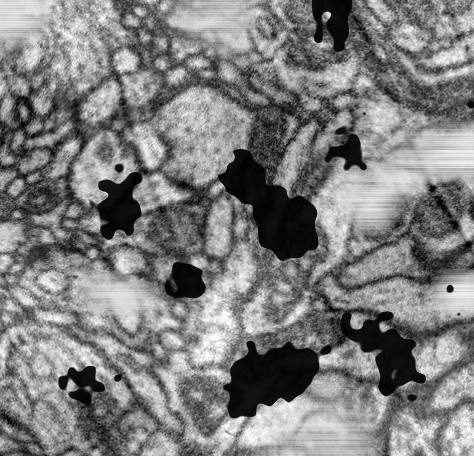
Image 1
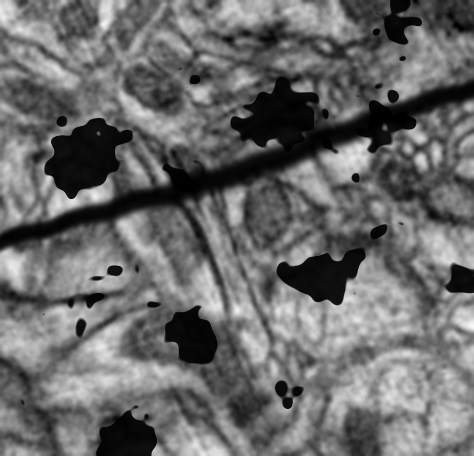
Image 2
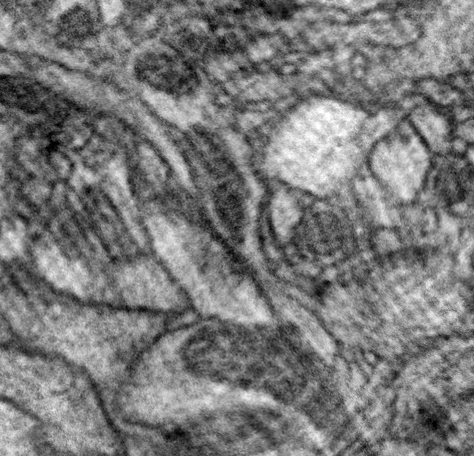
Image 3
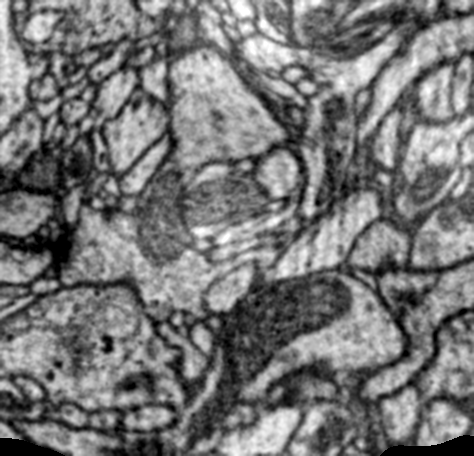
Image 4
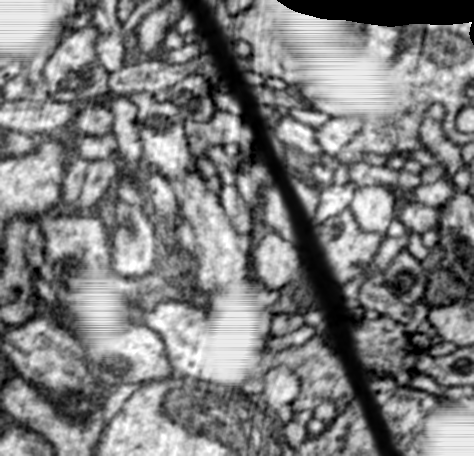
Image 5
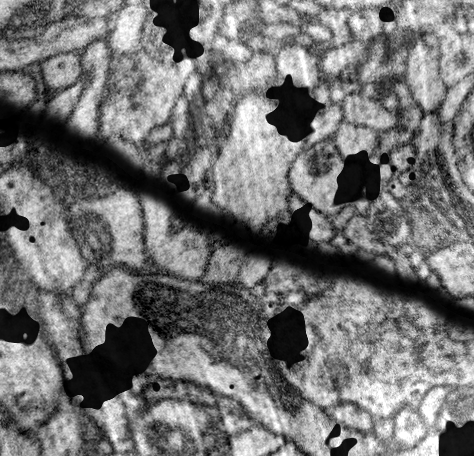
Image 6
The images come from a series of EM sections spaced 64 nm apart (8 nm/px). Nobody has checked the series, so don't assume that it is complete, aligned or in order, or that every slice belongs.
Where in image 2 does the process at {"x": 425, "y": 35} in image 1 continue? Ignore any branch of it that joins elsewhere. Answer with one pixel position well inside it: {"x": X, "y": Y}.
{"x": 90, "y": 50}

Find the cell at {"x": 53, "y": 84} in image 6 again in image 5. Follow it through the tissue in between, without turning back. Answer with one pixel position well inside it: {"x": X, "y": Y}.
{"x": 94, "y": 121}

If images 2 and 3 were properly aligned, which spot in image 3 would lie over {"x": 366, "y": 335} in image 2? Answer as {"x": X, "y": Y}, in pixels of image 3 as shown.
{"x": 423, "y": 334}

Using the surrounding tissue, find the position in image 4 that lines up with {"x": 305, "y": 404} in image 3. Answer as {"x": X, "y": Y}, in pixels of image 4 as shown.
{"x": 262, "y": 353}

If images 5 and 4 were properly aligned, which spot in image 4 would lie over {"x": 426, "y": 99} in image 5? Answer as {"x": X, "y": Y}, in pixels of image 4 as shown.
{"x": 74, "y": 3}

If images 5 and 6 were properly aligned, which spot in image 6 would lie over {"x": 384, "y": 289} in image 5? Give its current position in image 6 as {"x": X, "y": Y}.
{"x": 366, "y": 226}

